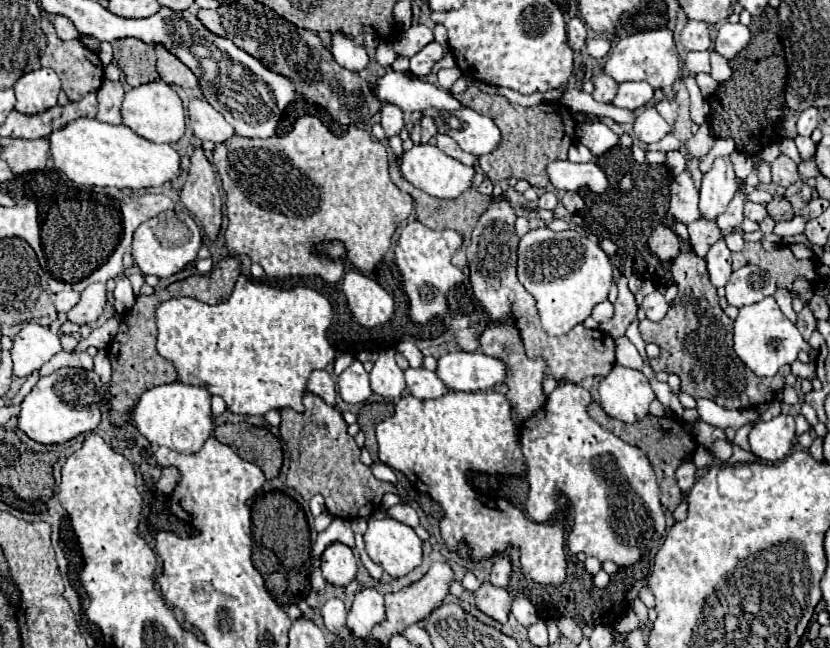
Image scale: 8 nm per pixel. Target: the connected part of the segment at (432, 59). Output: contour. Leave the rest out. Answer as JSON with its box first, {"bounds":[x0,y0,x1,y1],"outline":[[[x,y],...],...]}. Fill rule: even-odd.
{"bounds":[410,42,448,76],"outline":[[[430,42],[428,46],[424,46],[418,54],[414,54],[410,58],[410,72],[416,76],[426,76],[430,74],[432,66],[448,52],[446,46],[440,46],[438,42]]]}

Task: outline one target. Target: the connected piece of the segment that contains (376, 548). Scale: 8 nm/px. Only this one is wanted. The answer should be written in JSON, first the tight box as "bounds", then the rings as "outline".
{"bounds":[364,518,422,578],"outline":[[[370,518],[364,542],[368,556],[392,578],[406,576],[422,562],[422,540],[398,520]]]}

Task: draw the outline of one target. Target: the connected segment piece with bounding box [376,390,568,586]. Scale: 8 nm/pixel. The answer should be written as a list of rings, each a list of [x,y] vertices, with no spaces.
[[[494,390],[484,392],[446,392],[436,400],[418,400],[410,394],[402,396],[396,404],[396,412],[392,418],[382,420],[376,426],[378,438],[378,456],[380,460],[406,474],[412,486],[418,492],[430,494],[444,510],[444,518],[440,520],[440,532],[450,550],[456,550],[460,542],[466,542],[472,548],[472,558],[490,558],[506,550],[506,546],[516,546],[520,550],[520,561],[524,574],[542,586],[562,584],[566,578],[566,552],[564,552],[564,532],[568,526],[568,500],[564,494],[558,494],[558,518],[552,522],[534,522],[526,518],[518,508],[514,508],[508,500],[488,500],[478,496],[466,482],[468,470],[486,472],[486,474],[516,474],[522,476],[526,472],[526,462],[516,438],[516,426],[512,422],[512,408],[504,394]]]

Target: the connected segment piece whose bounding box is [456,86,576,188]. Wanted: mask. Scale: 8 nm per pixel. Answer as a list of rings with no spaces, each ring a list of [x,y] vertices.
[[[470,86],[466,92],[462,92],[456,98],[460,98],[464,106],[490,116],[502,132],[502,144],[492,154],[478,158],[480,168],[492,182],[500,182],[500,180],[508,180],[510,176],[516,176],[516,178],[526,178],[536,188],[548,186],[548,176],[544,174],[544,166],[554,160],[564,160],[568,146],[572,144],[576,134],[574,118],[566,108],[560,108],[554,104],[552,104],[552,110],[546,106],[546,112],[544,112],[544,106],[524,108],[508,102],[504,96],[484,94],[476,86]]]

